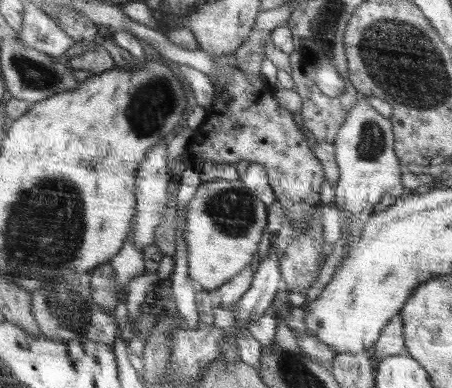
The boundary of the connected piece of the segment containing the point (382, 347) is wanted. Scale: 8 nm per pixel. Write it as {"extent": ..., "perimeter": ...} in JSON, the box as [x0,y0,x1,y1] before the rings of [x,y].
{"extent":[370,315,405,366],"perimeter":[[[401,315],[393,316],[382,330],[374,349],[370,351],[370,360],[376,366],[383,358],[405,353],[403,320]]]}

